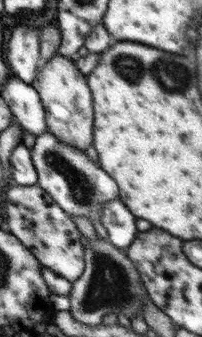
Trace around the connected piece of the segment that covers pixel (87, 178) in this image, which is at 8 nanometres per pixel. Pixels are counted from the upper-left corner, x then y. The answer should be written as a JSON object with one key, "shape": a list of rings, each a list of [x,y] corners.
{"shape":[[[43,132],[36,137],[34,146],[30,149],[30,156],[38,174],[37,184],[46,190],[69,216],[87,217],[91,222],[94,219],[99,221],[103,211],[101,202],[117,198],[119,188],[83,152],[66,145],[57,135],[49,132]]]}

